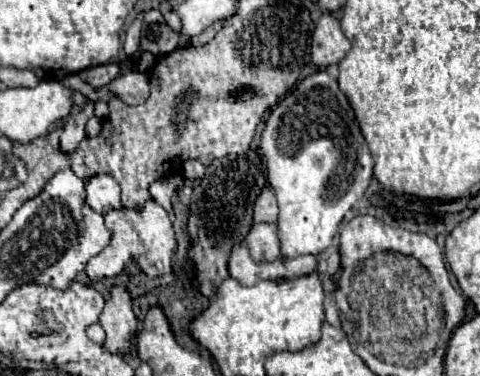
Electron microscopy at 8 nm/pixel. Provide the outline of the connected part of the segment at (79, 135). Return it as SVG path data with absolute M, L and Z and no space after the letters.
M89 100L79 114L67 116L65 128L61 134L61 146L59 146L63 152L75 150L75 146L79 146L79 142L85 138L85 124L93 116L93 106L95 106L95 102Z

